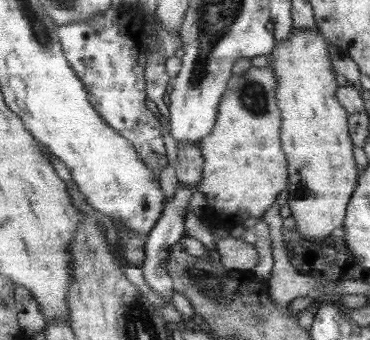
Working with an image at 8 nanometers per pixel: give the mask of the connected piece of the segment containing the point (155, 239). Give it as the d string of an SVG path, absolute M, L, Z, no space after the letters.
M179 185L174 193L174 197L170 202L167 202L164 207L163 213L161 214L160 220L157 222L157 225L150 231L148 240L146 242L146 260L143 264L143 276L147 281L147 284L150 286L152 291L156 292L157 295L160 295L164 299L165 303L170 305L172 303L172 296L174 296L174 281L170 276L169 271L167 270L167 264L169 261L171 248L185 236L186 232L186 207L194 191L189 186Z

